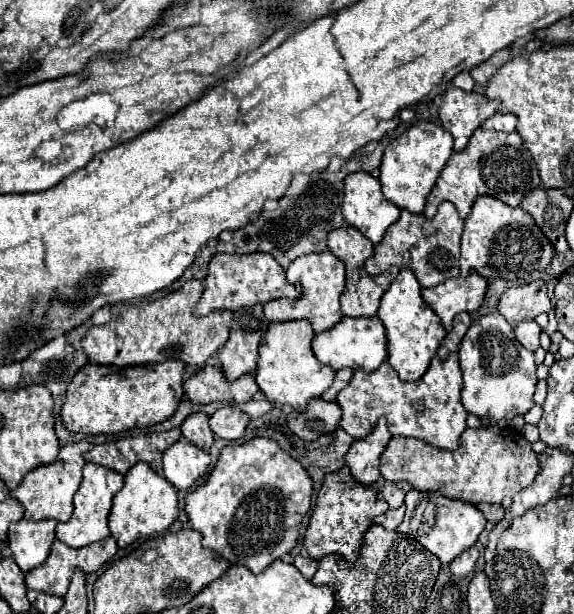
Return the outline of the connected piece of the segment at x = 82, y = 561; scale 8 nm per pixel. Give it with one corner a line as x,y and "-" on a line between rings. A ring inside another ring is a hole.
107,537
103,541
97,541
89,547
81,547
81,549
73,549
61,541
55,541
51,545
51,553
47,557
47,561
43,561
43,565
31,569
27,573
27,587
29,589
37,589
37,591
45,591
45,593
51,593
51,595
59,595
63,597
69,589
69,583
71,583
71,575
75,569
83,569
85,573
95,573
97,569
101,569
105,563
109,563
117,553
117,541
115,537

